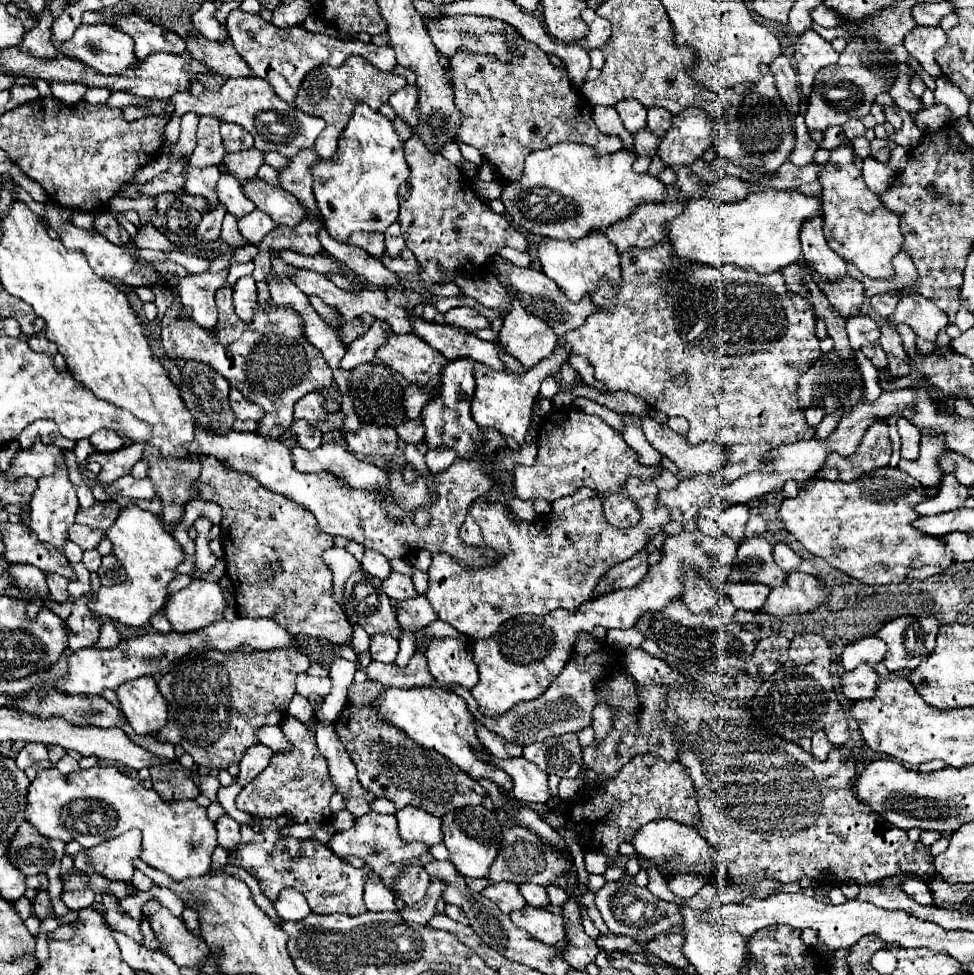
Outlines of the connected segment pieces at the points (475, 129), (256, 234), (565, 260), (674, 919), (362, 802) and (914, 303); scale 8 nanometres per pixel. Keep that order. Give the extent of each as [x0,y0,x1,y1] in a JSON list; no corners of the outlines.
[[451,41,623,181],[239,209,277,245],[539,231,619,301],[595,881,683,943],[315,721,377,817],[893,293,947,341]]

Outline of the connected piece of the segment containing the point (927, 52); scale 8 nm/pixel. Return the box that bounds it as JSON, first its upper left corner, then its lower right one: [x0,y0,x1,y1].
[903,27,945,79]

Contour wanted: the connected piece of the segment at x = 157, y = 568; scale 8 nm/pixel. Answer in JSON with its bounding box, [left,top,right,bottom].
[89,503,185,627]

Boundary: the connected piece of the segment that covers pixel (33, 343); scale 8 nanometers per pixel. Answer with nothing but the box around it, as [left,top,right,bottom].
[27,337,57,357]

